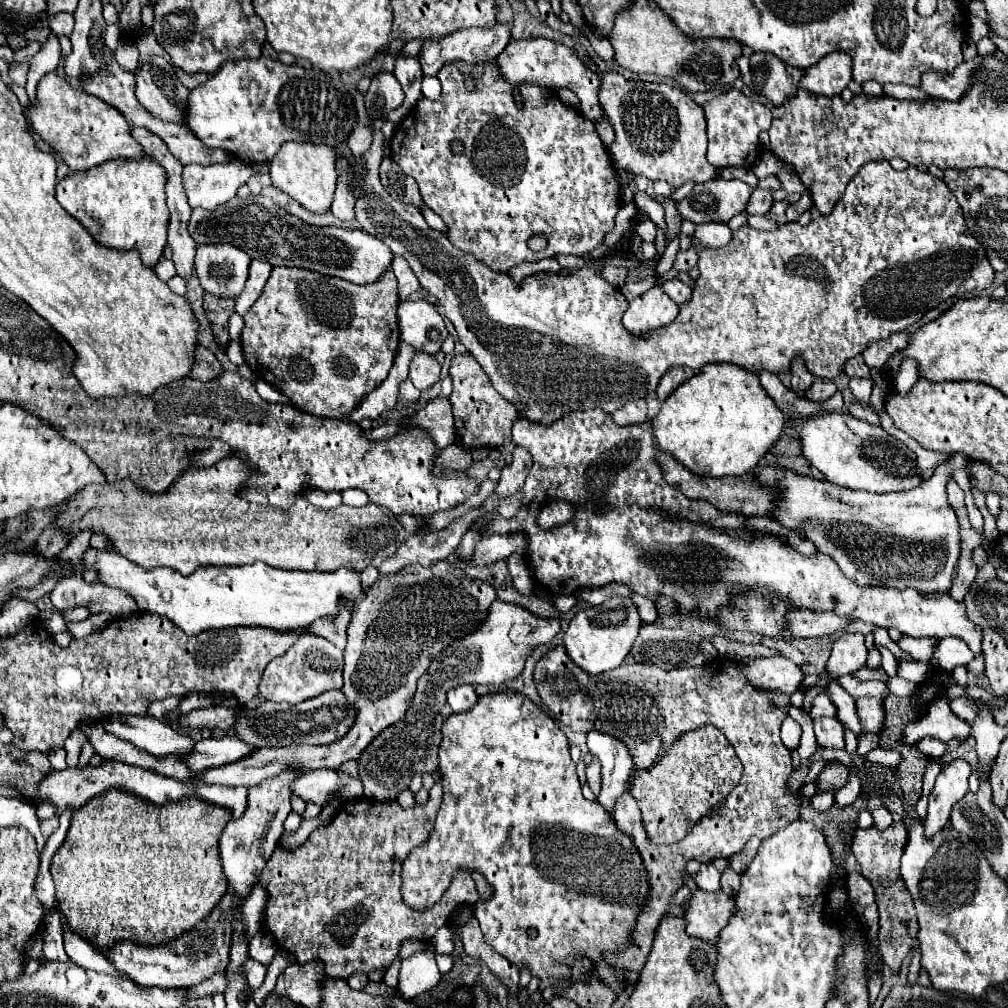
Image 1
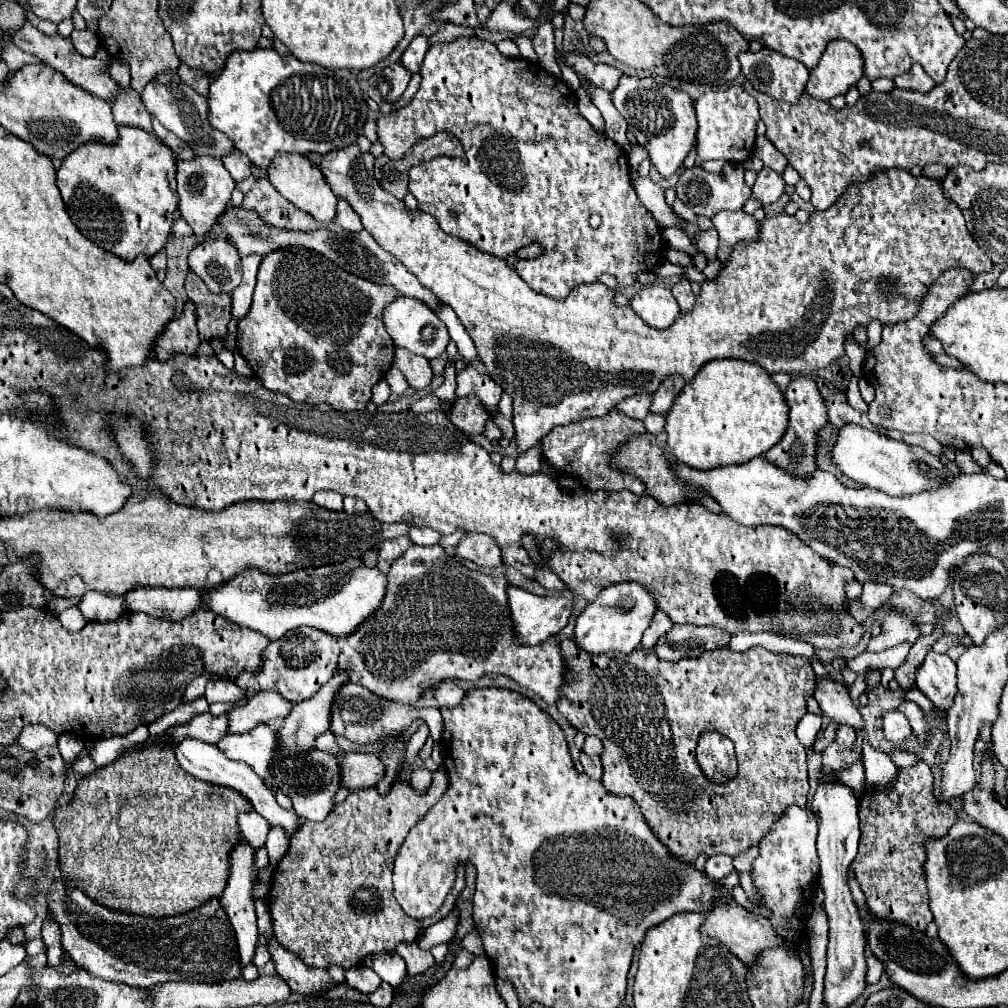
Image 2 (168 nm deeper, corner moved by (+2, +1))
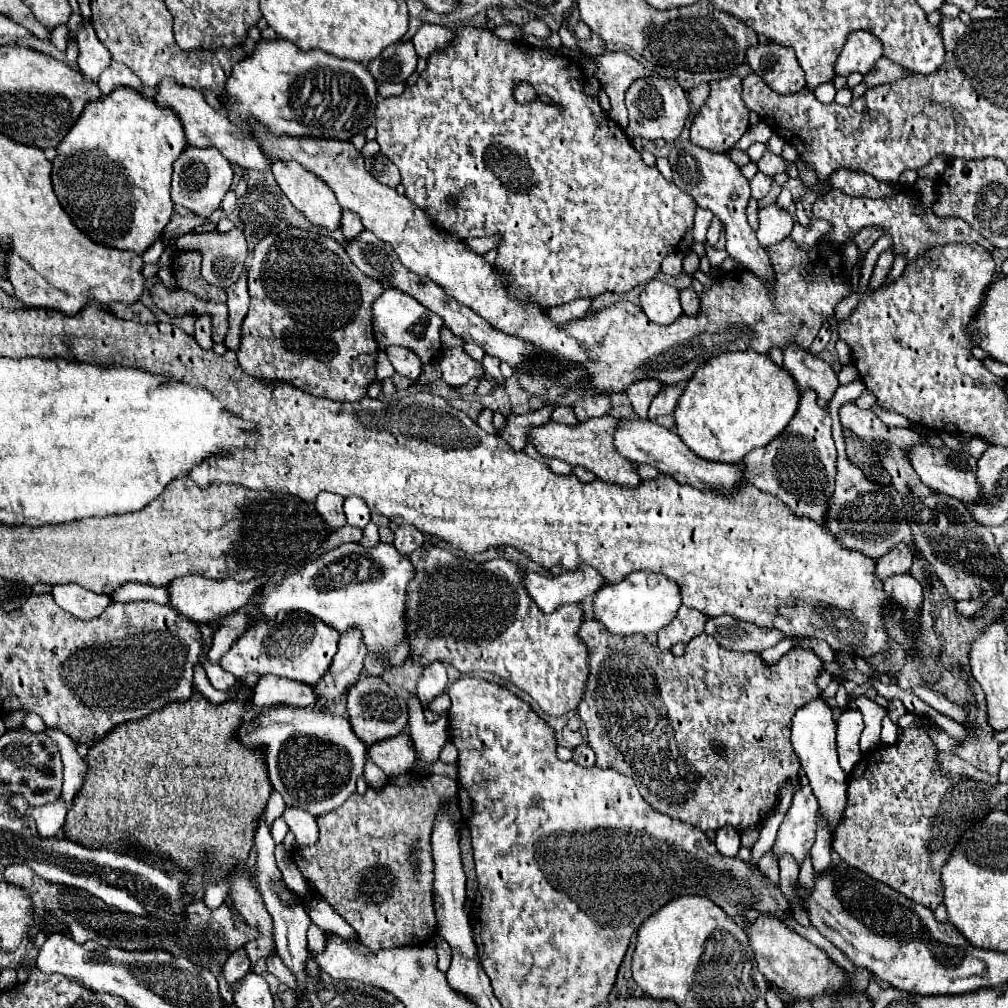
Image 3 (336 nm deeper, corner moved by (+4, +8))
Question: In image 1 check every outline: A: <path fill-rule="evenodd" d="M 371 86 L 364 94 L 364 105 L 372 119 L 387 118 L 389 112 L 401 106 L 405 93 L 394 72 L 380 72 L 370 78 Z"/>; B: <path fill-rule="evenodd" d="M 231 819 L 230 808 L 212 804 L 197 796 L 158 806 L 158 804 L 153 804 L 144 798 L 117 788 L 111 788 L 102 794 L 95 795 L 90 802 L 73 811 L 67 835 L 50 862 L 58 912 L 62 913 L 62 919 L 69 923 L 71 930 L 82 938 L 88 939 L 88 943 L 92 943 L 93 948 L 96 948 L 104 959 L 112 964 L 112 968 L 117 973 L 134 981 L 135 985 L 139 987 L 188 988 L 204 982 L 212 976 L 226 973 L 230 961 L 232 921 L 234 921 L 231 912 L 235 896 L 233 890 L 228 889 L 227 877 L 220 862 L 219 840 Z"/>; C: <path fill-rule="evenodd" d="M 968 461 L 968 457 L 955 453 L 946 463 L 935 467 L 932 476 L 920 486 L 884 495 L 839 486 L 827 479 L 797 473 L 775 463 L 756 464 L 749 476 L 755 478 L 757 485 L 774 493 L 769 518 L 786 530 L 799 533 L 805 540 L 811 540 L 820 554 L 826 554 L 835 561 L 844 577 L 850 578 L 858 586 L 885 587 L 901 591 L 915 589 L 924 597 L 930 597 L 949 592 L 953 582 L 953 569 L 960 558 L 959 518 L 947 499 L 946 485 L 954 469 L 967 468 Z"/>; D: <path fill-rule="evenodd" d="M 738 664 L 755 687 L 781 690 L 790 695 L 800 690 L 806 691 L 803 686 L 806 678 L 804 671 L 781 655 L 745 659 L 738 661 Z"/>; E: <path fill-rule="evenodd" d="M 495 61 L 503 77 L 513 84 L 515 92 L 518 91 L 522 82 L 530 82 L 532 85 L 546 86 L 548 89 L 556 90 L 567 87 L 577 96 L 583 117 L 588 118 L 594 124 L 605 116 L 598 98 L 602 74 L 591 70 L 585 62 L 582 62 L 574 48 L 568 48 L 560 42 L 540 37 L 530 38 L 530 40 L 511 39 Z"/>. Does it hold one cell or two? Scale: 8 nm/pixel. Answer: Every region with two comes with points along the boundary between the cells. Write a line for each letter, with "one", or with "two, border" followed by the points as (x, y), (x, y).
A: one
B: two, border (227, 888), (208, 914), (168, 941), (140, 944), (119, 940), (104, 951), (93, 945)
C: one
D: one
E: one

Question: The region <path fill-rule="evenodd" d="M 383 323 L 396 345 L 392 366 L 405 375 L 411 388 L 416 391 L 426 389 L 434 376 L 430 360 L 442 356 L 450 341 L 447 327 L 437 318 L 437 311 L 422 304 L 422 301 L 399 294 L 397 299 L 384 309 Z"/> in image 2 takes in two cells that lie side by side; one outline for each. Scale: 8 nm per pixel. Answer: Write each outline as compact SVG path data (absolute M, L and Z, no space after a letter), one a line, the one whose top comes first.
M401 294L384 309L383 323L387 333L393 338L396 348L409 350L415 355L425 357L425 360L433 360L442 356L450 341L447 327L437 318L437 311L422 304L422 301L407 298Z
M402 348L395 349L392 366L405 375L410 387L416 391L426 389L434 376L430 360Z

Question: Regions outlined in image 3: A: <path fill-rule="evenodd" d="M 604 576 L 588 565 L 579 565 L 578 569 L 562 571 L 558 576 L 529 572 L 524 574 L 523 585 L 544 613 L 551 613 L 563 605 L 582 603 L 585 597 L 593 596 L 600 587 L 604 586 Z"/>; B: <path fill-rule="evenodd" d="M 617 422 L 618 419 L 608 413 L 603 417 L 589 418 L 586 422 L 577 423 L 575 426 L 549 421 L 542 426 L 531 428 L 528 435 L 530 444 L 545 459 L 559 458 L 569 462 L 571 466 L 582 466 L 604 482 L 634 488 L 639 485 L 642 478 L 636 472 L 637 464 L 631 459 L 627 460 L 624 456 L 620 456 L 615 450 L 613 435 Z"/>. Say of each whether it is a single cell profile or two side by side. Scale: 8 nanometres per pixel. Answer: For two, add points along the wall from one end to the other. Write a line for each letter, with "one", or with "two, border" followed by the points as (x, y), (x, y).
A: one
B: one

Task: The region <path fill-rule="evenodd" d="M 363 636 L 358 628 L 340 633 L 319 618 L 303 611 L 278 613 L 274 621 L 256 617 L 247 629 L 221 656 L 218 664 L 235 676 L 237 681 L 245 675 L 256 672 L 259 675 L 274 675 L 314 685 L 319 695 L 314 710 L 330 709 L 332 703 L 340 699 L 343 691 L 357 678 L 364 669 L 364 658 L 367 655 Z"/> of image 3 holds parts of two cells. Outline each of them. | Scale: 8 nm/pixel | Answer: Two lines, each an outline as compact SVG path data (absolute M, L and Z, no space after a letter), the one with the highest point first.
M303 611L278 613L274 621L256 617L221 656L218 664L226 672L233 674L237 681L256 672L259 675L280 676L291 681L304 682L304 685L314 685L329 671L337 653L339 638L340 632Z
M352 628L346 633L340 633L337 653L329 671L318 684L314 684L319 695L318 704L315 705L314 710L330 709L332 703L340 699L348 685L358 681L357 678L364 669L364 658L367 653L360 629Z

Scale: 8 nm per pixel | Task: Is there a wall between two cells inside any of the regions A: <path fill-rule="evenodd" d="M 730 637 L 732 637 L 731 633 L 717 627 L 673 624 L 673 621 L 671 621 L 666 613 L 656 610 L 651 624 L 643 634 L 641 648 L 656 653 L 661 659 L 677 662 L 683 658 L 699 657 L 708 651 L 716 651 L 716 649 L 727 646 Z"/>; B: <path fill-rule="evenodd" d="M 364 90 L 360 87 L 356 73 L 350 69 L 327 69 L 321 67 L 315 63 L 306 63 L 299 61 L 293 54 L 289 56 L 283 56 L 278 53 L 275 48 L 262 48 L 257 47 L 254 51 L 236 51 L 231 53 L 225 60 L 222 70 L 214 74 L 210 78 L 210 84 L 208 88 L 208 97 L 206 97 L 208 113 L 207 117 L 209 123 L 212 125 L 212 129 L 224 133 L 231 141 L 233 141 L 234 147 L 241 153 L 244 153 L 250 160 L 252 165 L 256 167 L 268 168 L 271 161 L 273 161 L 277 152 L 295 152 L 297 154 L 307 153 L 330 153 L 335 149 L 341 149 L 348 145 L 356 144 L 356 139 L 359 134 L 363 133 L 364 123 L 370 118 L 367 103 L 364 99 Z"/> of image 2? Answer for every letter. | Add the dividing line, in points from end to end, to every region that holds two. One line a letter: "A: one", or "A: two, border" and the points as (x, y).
A: two, border (674, 624), (655, 642), (651, 650)
B: one

